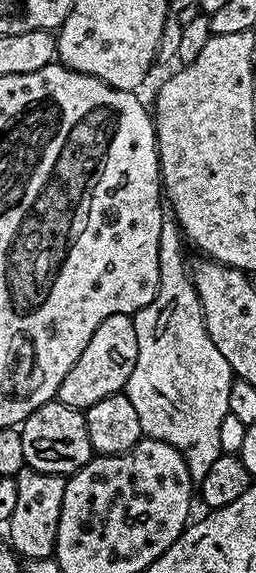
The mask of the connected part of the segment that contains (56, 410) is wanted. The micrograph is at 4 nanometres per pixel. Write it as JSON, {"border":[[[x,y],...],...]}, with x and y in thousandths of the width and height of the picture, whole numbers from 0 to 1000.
{"border":[[[203,700],[160,707],[82,740],[82,778],[98,782],[98,810],[160,825],[281,831],[359,801],[340,726],[305,710]]]}

